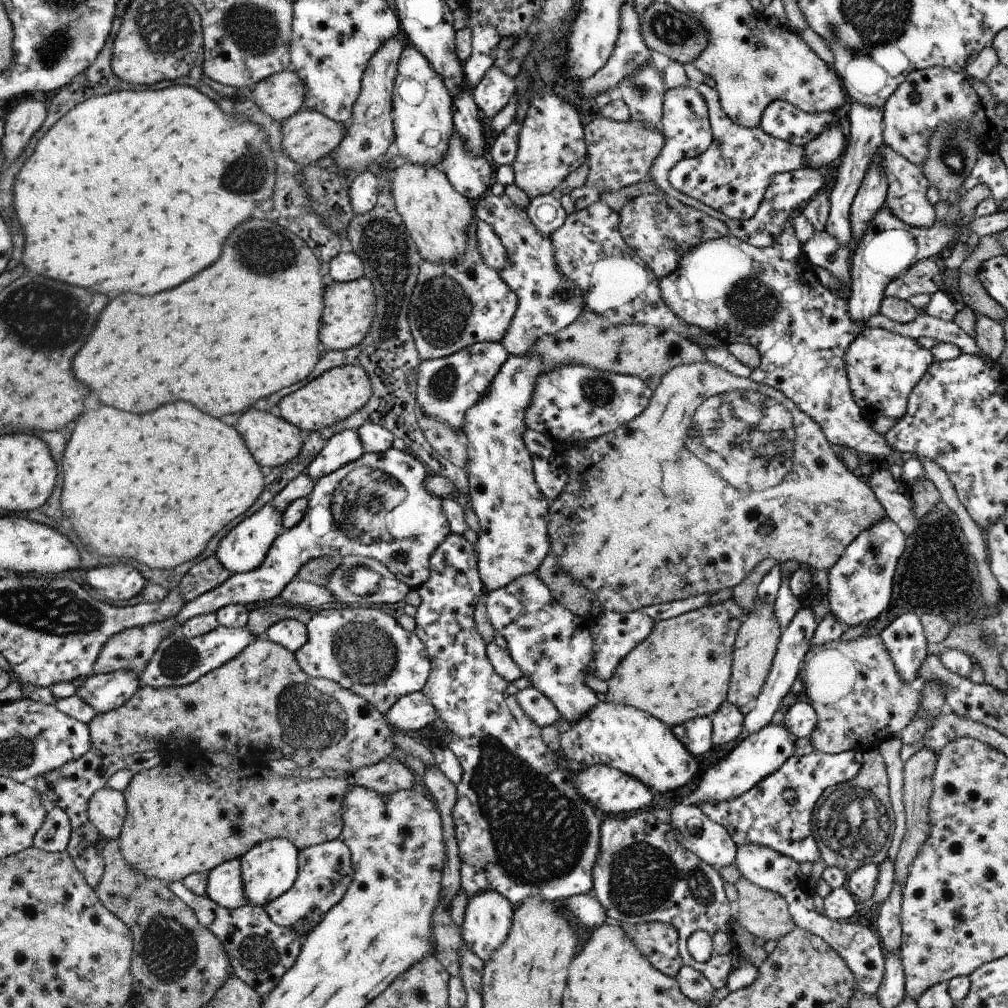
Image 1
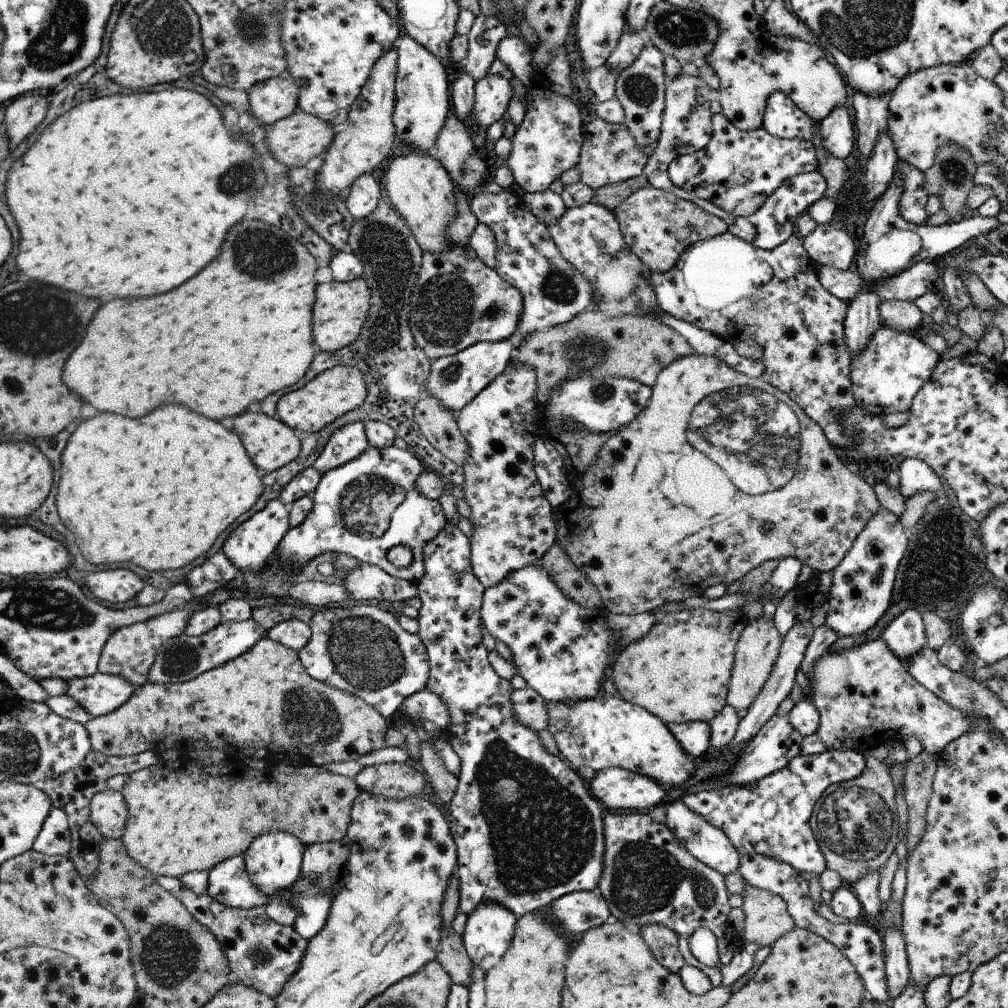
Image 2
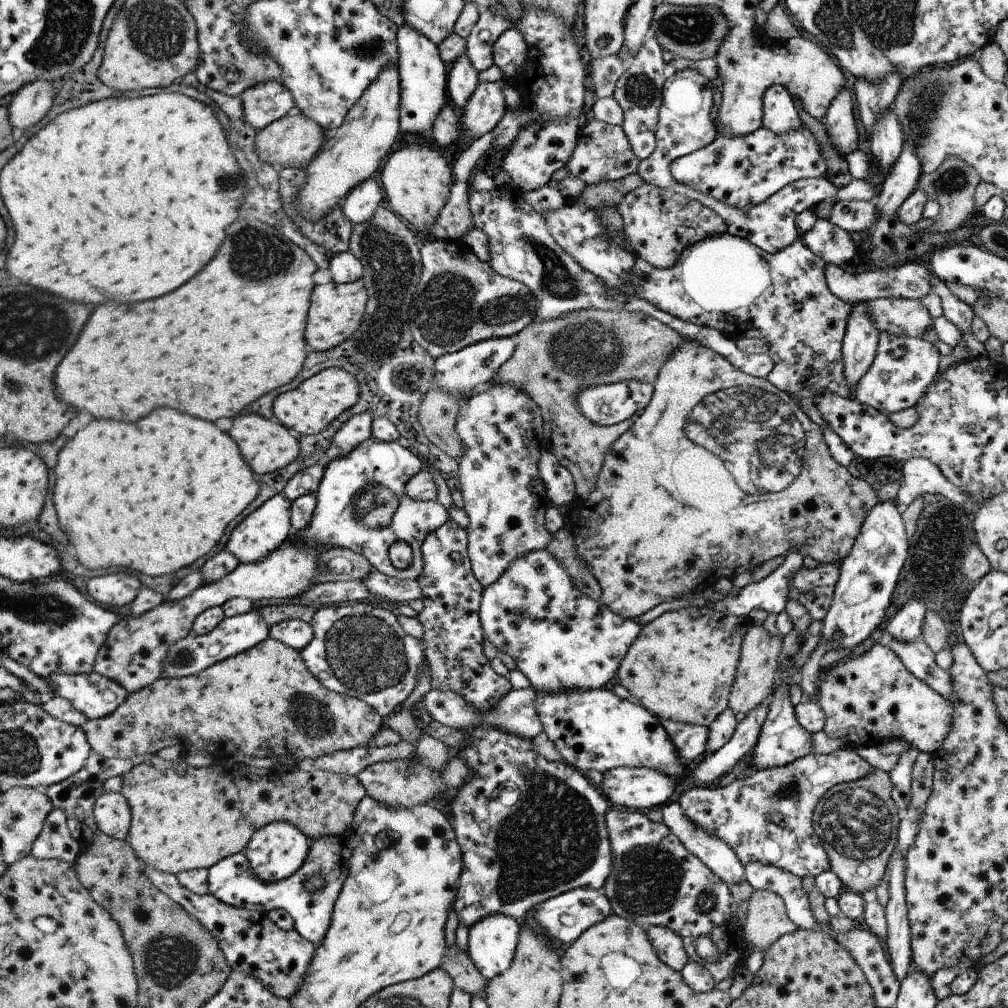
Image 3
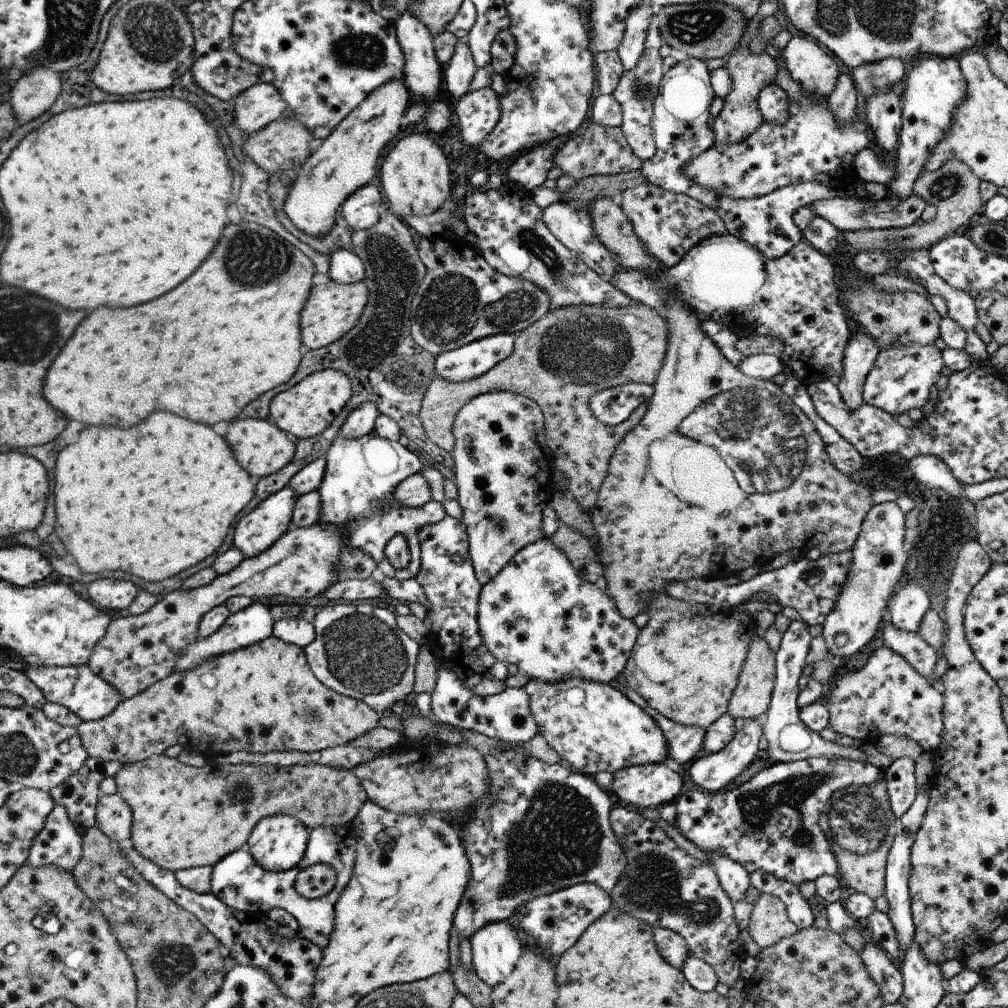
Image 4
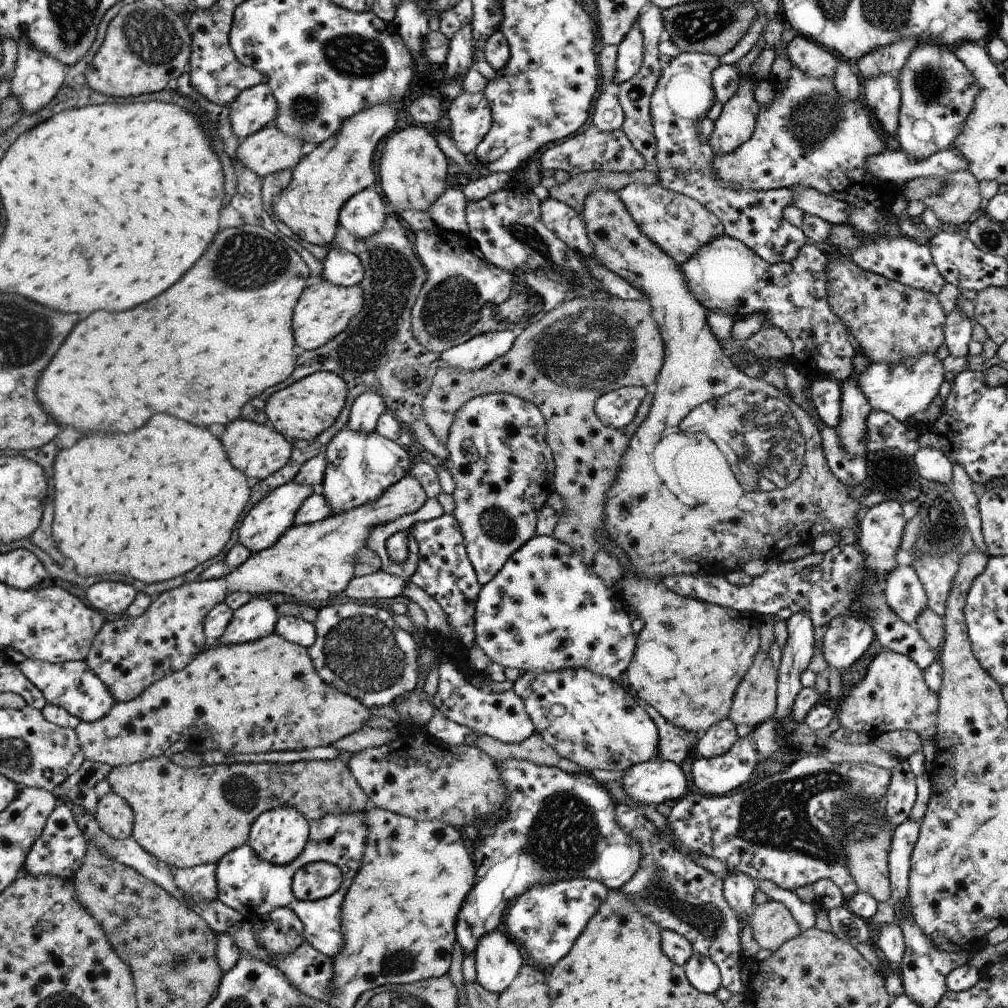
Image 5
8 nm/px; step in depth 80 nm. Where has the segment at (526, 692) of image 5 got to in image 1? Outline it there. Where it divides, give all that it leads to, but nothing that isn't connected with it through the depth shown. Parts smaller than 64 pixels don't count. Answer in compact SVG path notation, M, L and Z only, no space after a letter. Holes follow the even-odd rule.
M600 699L597 706L578 721L567 723L560 718L558 724L560 754L564 759L576 760L586 767L590 765L614 767L624 774L637 778L656 793L664 794L682 788L698 772L698 762L673 733L672 727L646 711L606 703Z

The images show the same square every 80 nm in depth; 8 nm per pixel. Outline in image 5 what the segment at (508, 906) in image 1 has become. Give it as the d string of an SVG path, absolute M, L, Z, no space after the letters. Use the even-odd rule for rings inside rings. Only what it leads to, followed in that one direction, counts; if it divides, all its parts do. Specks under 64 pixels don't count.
M501 928L487 934L474 952L477 982L492 994L502 994L527 963L522 948Z

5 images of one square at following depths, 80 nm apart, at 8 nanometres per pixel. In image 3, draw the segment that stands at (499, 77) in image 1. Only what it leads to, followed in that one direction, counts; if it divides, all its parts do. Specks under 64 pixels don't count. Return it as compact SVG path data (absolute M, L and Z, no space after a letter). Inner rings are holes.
M480 81L468 104L459 112L461 124L471 136L484 136L500 124L507 113L507 106L497 81Z

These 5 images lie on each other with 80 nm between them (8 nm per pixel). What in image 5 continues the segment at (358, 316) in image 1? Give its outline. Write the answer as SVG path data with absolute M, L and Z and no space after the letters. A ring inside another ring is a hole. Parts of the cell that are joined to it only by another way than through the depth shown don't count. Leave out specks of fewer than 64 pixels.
M323 281L308 286L302 292L301 298L298 298L297 306L294 306L293 333L297 345L305 351L317 350L338 336L350 324L350 320L362 310L364 306L362 294L365 292L358 285L342 287Z

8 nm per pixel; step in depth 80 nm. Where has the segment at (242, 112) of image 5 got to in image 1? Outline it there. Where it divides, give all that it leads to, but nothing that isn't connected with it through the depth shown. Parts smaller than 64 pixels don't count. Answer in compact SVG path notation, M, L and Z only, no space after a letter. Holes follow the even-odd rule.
M286 69L265 78L252 92L256 104L277 121L284 121L304 108L306 86L294 70Z

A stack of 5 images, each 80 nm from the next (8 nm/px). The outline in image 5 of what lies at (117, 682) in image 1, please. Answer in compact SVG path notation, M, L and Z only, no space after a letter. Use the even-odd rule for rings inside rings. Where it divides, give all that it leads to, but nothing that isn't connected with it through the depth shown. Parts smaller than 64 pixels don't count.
M35 659L24 660L20 665L25 675L42 692L48 705L64 708L66 712L76 716L80 721L98 721L104 718L116 703L110 696L108 688L95 676L85 660L62 662L55 664Z

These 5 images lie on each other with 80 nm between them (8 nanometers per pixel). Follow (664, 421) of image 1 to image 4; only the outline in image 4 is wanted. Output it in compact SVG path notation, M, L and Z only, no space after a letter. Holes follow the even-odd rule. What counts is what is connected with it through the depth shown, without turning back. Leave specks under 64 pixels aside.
M674 294L674 298L668 298L668 304L661 312L665 312L665 316L662 317L669 324L669 349L664 368L653 385L654 397L650 400L642 421L633 430L630 430L624 436L624 440L616 446L616 452L610 458L608 476L598 492L598 502L589 511L598 537L595 542L592 542L598 552L600 564L606 568L604 570L604 577L608 582L606 592L617 603L618 610L625 618L636 618L644 613L646 602L650 600L650 594L665 592L670 581L727 578L733 574L742 573L750 565L762 565L780 553L797 547L803 549L808 546L818 546L823 554L836 554L836 552L851 550L860 535L861 525L866 514L874 505L873 494L866 486L858 484L834 468L825 450L826 445L818 434L814 422L802 410L794 407L790 396L785 394L782 388L774 384L772 380L748 377L734 367L718 350L718 346L712 342L712 338L702 332L701 318L698 318L697 311L692 306L688 306Z

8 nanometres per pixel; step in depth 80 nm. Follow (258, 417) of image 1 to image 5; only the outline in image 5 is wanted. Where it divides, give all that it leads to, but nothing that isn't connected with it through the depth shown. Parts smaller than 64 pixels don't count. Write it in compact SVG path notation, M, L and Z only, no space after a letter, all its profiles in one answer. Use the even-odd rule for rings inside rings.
M238 418L238 422L226 426L222 442L226 442L226 455L230 464L246 475L246 478L256 478L258 481L264 481L277 473L293 457L293 454L290 454L292 446L288 444L286 437L274 430L266 421L258 424Z

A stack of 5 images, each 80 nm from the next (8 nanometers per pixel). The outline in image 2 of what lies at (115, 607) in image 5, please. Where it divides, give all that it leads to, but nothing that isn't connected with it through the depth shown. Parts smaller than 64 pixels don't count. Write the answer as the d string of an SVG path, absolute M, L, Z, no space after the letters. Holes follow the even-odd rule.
M113 568L90 572L88 574L88 588L101 602L110 604L124 604L137 597L146 584L138 573L126 568Z

